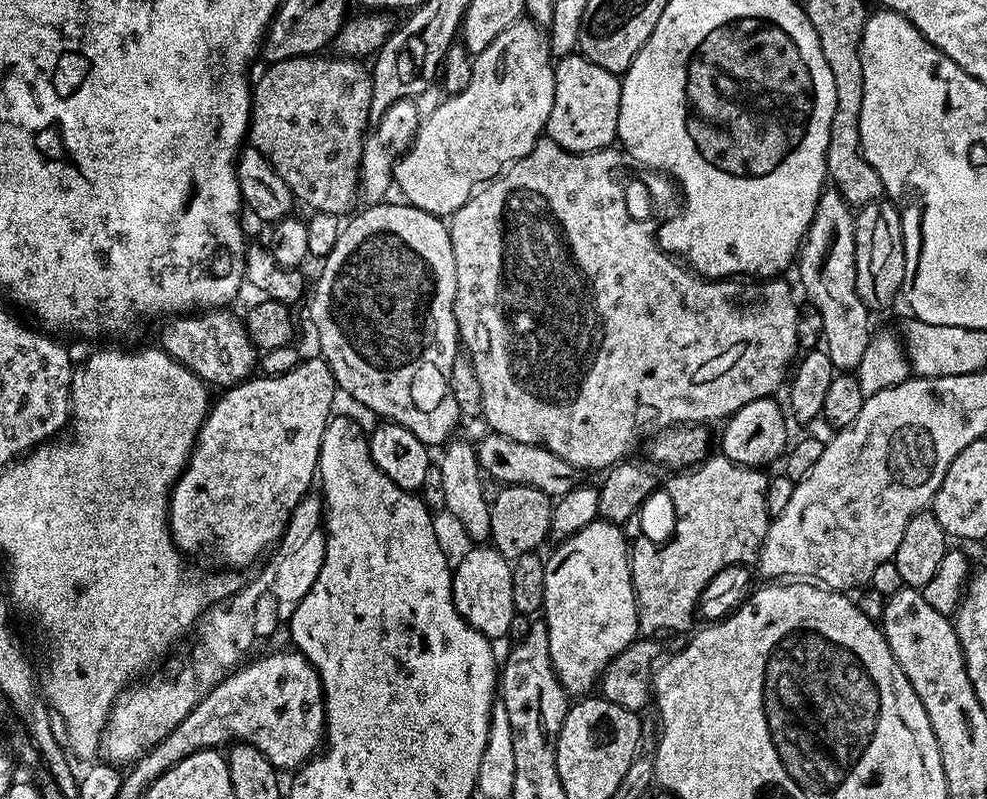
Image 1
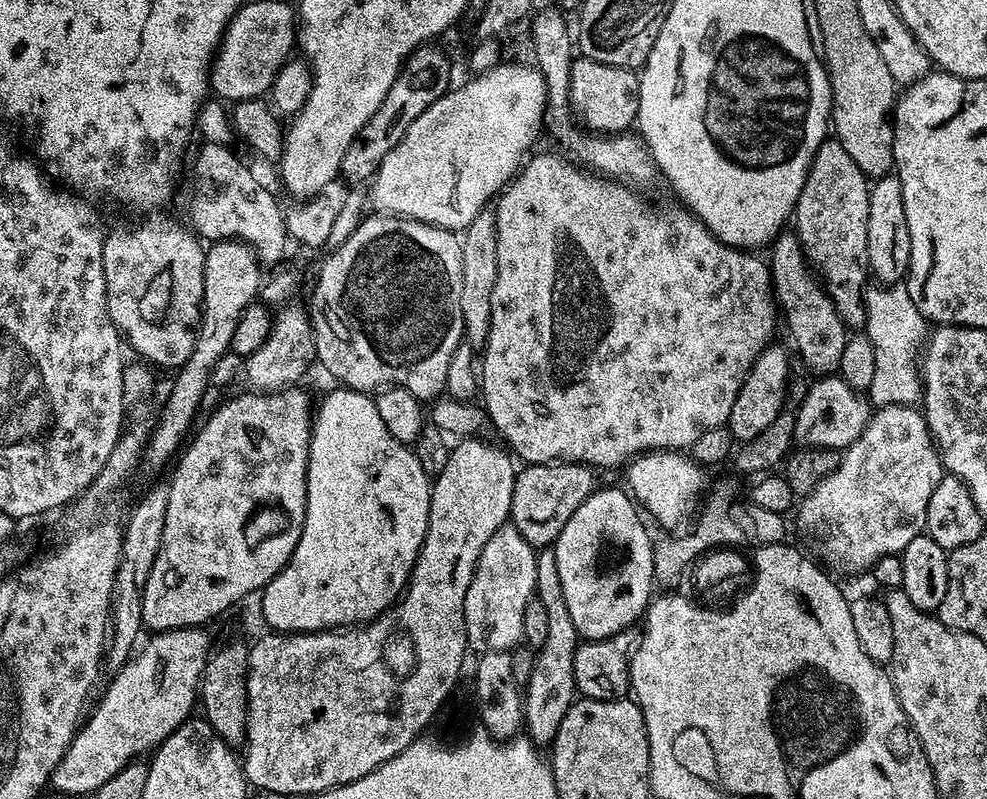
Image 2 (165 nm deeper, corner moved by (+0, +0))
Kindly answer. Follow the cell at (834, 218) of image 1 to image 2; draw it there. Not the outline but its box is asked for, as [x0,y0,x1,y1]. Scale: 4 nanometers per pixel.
[794,138,870,330]

